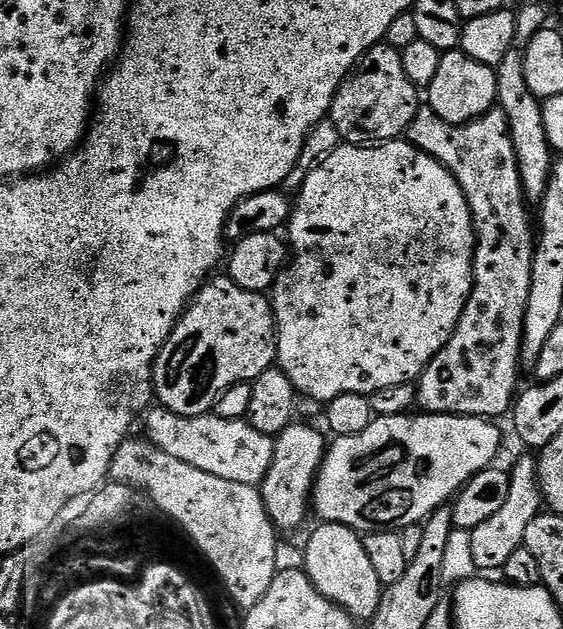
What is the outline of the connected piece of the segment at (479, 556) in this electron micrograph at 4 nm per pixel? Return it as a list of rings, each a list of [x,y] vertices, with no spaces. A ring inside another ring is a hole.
[[[534,458],[517,460],[515,467],[510,468],[510,472],[509,498],[505,500],[505,506],[493,517],[489,517],[485,525],[477,525],[477,529],[470,532],[473,541],[473,561],[476,568],[483,573],[502,572],[509,556],[517,553],[517,549],[523,546],[525,529],[529,529],[529,521],[533,521],[533,517],[541,514],[541,508],[545,503],[539,490],[539,473]]]

